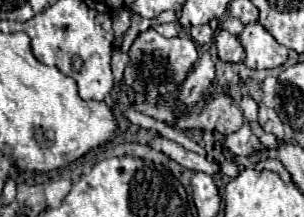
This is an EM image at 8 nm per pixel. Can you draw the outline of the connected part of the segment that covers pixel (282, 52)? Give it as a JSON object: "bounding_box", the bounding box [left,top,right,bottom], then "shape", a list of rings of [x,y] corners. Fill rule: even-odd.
{"bounding_box":[240,24,288,70],"shape":[[[248,24],[240,34],[240,44],[246,50],[244,64],[252,70],[278,68],[288,60],[288,48],[278,44],[262,24]]]}

